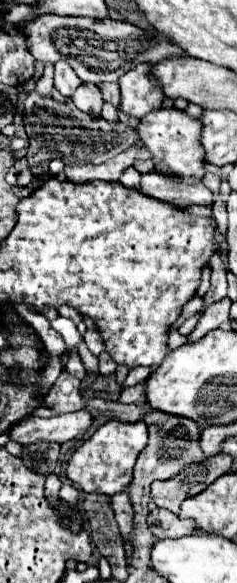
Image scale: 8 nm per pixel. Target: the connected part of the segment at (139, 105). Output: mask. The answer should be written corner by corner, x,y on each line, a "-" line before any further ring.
149,63
135,65
119,79
121,89
119,111
137,119
143,119
147,113
159,109
163,101
161,89
153,89
153,85
149,85
149,77
145,77
147,67

